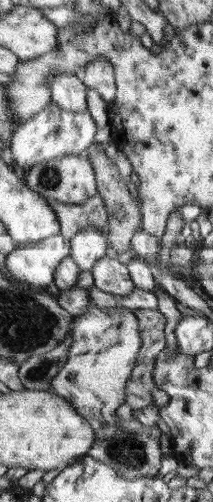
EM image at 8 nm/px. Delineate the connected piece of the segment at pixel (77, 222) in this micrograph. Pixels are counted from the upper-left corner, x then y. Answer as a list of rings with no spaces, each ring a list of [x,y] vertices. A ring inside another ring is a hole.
[[[100,194],[82,205],[67,205],[57,200],[49,200],[49,205],[59,217],[61,236],[72,241],[79,232],[87,228],[101,230],[109,235],[109,213]]]

